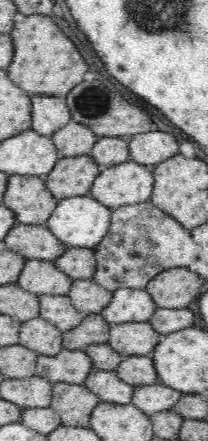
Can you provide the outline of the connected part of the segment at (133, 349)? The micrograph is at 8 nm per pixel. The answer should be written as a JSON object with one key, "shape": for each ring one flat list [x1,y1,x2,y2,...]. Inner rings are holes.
{"shape":[[125,322,109,326,108,343,122,356,147,356,152,354,161,338,153,325,147,322]]}

